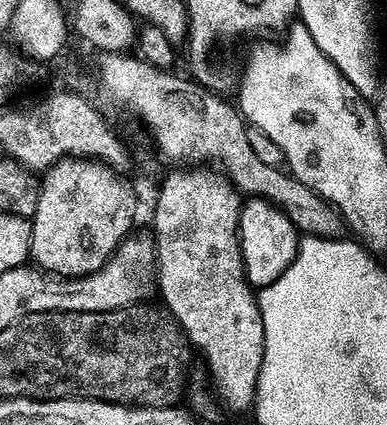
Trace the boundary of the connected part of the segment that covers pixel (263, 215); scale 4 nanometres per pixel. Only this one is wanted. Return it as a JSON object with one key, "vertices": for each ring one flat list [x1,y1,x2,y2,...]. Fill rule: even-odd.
{"vertices":[[252,197,240,208,240,248,244,258,244,272,253,288,269,287,294,261,300,250,301,236,286,213,266,199]]}

